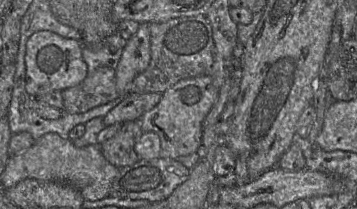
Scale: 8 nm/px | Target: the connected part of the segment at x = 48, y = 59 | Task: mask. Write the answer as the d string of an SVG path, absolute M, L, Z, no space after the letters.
M39 31L32 34L26 43L25 52L25 90L28 95L36 97L53 91L62 91L80 84L88 74L88 67L82 57L82 42L75 39L64 38L50 31Z

